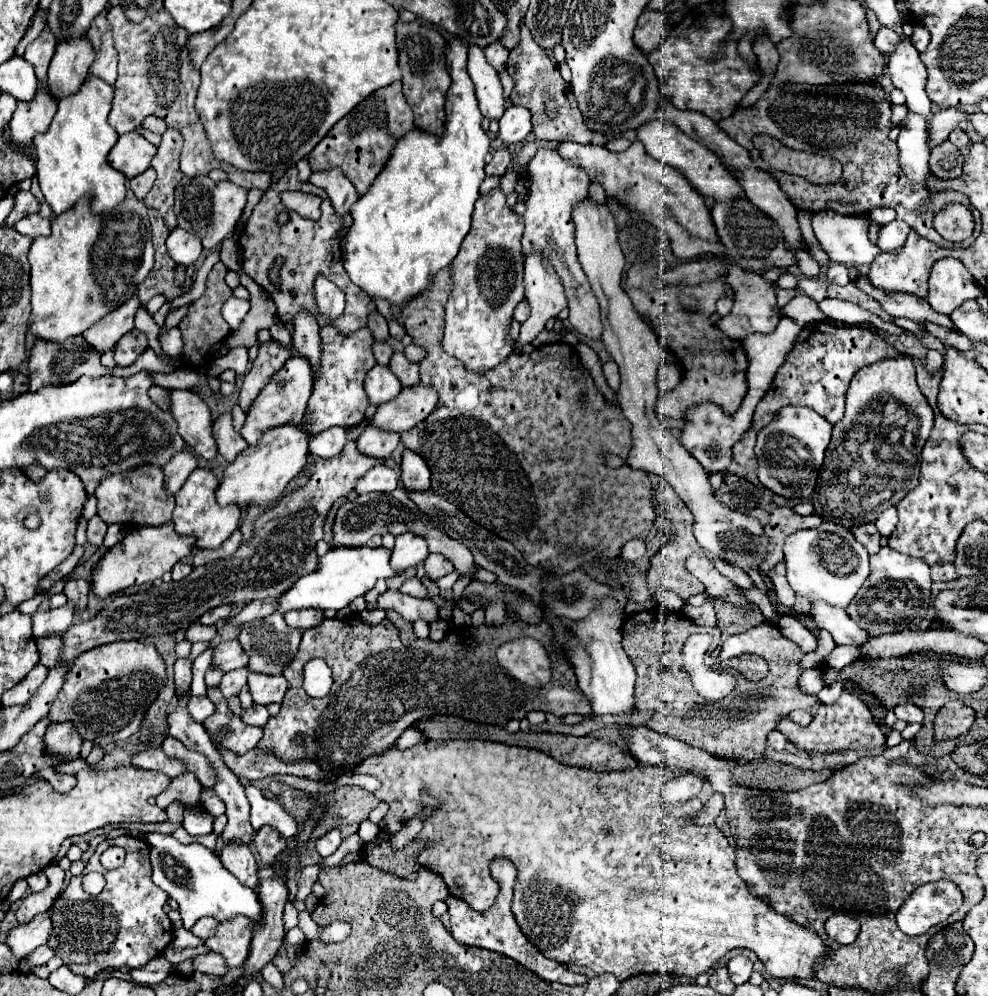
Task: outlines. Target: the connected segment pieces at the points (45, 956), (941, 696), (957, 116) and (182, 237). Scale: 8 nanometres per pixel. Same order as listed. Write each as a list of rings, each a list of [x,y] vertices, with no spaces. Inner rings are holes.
[[[43,944],[35,952],[29,954],[29,962],[31,962],[31,966],[41,966],[41,964],[47,964],[53,956],[55,956],[55,950],[51,946]]]
[[[919,652],[919,654],[907,654],[907,656],[895,656],[895,658],[887,658],[887,660],[871,660],[871,658],[857,658],[853,660],[849,666],[845,666],[843,670],[833,670],[829,666],[825,666],[825,672],[821,668],[821,678],[823,684],[831,684],[835,680],[839,682],[853,682],[857,686],[857,690],[869,692],[873,694],[881,706],[885,706],[887,710],[893,710],[895,704],[903,704],[903,702],[913,702],[917,704],[923,712],[925,712],[925,722],[923,722],[923,730],[917,734],[917,742],[921,740],[921,744],[925,744],[925,736],[933,734],[933,720],[939,708],[943,708],[949,700],[955,700],[955,694],[949,692],[939,678],[939,670],[935,668],[937,664],[937,654],[933,656],[931,652]]]
[[[947,108],[931,116],[929,120],[929,148],[935,148],[937,144],[945,142],[949,132],[959,124],[959,120],[967,120],[969,116],[959,112],[957,108]]]
[[[173,228],[167,238],[167,250],[169,256],[183,266],[191,266],[201,256],[201,240],[195,234],[183,232],[183,228]]]

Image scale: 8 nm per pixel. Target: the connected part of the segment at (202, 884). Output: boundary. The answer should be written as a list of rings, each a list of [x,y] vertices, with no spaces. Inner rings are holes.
[[[149,832],[145,836],[145,842],[149,844],[153,868],[151,880],[179,904],[179,914],[187,930],[191,930],[193,924],[203,916],[213,916],[219,922],[225,922],[237,914],[243,914],[255,924],[259,924],[261,904],[257,894],[251,888],[243,886],[231,872],[227,872],[227,868],[223,868],[219,856],[213,850],[197,842],[179,844],[173,836],[161,832]]]

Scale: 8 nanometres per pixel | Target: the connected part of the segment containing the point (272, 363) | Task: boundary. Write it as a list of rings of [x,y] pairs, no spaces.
[[[269,340],[265,344],[259,344],[259,354],[253,360],[251,372],[243,380],[243,388],[239,394],[239,406],[247,412],[251,402],[257,398],[261,388],[271,380],[271,376],[285,364],[285,360],[291,358],[291,350],[277,340]]]

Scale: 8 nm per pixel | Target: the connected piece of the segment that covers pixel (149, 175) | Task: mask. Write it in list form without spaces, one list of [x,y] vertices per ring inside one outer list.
[[[149,168],[149,170],[145,170],[143,174],[131,178],[131,190],[133,190],[135,198],[143,200],[143,198],[147,196],[147,192],[151,190],[153,182],[155,182],[155,170],[153,170],[153,168]]]

